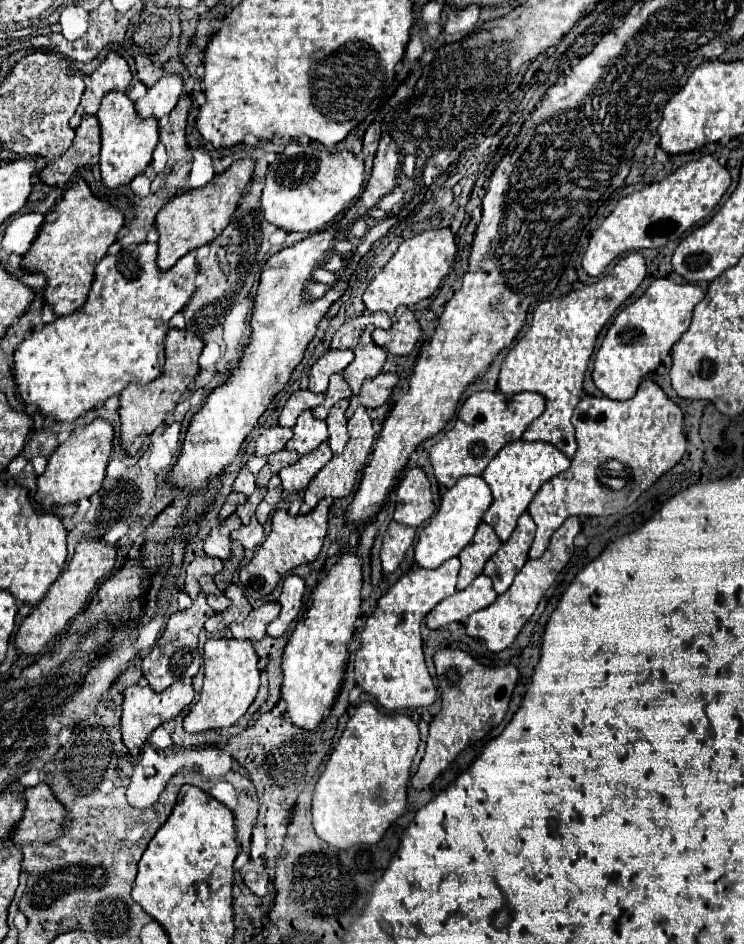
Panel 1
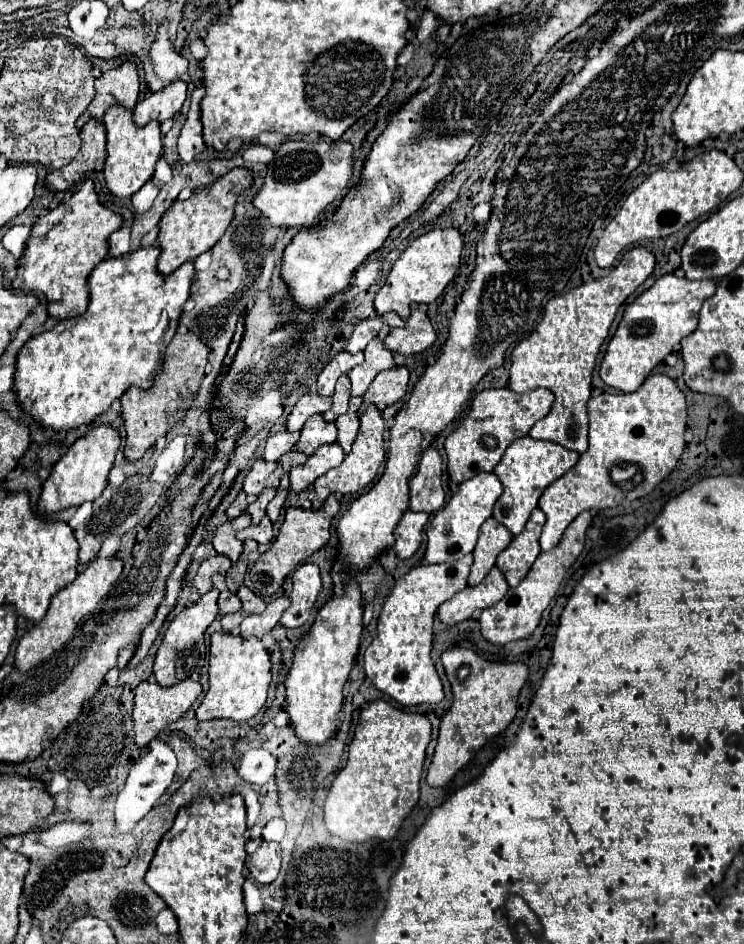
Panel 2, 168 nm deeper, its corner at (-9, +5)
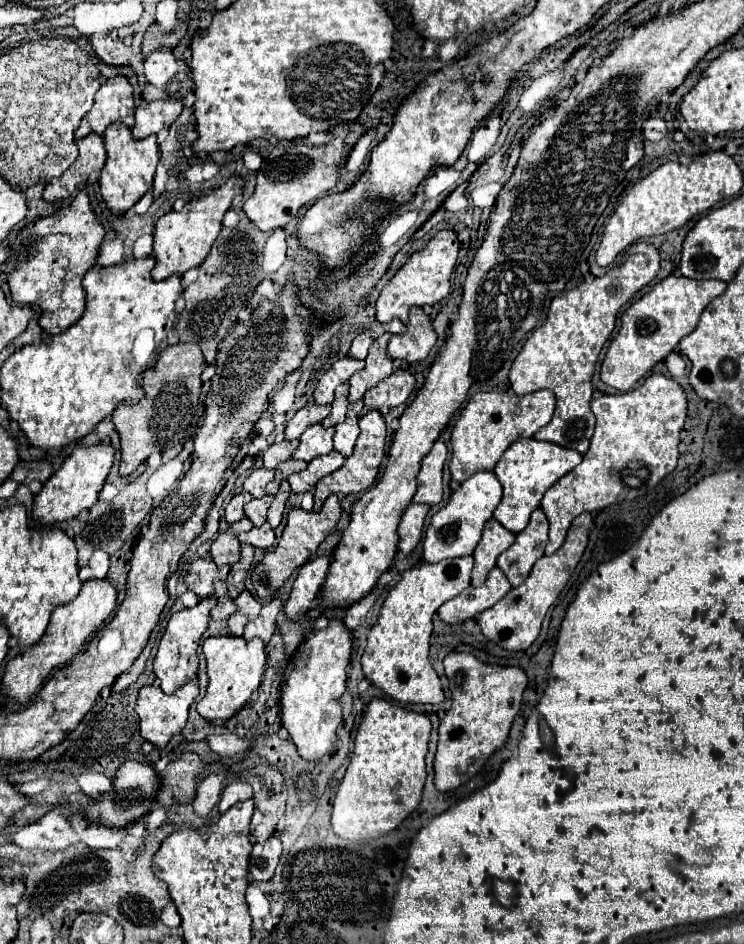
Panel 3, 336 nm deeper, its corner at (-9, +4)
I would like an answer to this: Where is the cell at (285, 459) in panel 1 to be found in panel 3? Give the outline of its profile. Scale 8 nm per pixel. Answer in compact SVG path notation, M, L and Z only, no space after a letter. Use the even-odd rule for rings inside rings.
M290 458L290 460L286 460L286 462L282 462L282 464L278 464L278 468L286 474L286 476L290 476L290 474L294 474L294 472L300 472L300 470L304 470L306 468L306 462L300 462L300 460L294 460L294 458Z

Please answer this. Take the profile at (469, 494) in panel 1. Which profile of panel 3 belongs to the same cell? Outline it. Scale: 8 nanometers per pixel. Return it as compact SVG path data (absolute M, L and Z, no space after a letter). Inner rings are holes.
M478 472L470 476L466 482L462 482L462 486L450 496L448 504L432 516L430 526L426 528L424 560L440 562L446 558L472 554L480 542L486 520L492 518L492 512L500 504L500 500L502 500L502 484L494 472Z

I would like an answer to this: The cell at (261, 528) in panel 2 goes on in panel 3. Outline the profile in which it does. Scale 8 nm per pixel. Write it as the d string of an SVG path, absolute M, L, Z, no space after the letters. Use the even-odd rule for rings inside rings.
M264 522L262 526L252 528L250 532L240 534L240 536L238 536L238 540L240 540L242 544L250 544L250 546L254 546L254 548L268 550L268 548L272 548L272 546L274 546L276 536L274 536L274 530L270 528L270 524L268 524L268 522Z

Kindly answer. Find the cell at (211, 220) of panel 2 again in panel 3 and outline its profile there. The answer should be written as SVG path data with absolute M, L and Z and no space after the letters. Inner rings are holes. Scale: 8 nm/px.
M232 176L232 178L228 178L226 184L212 190L212 194L200 196L198 200L190 200L180 212L172 210L172 212L164 214L156 222L156 230L154 230L156 266L152 270L152 278L164 280L172 274L184 274L186 270L202 264L204 258L208 256L216 236L222 230L222 218L224 218L226 210L232 206L234 196L240 194L242 190L244 190L244 180L240 176Z

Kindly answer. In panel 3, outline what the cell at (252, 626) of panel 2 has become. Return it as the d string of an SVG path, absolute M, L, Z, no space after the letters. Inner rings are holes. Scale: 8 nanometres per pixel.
M274 598L272 602L264 604L262 606L262 612L256 620L248 622L246 630L244 630L244 638L246 640L252 640L252 638L262 638L264 642L268 642L276 630L276 614L280 612L282 608L282 600L280 598Z

